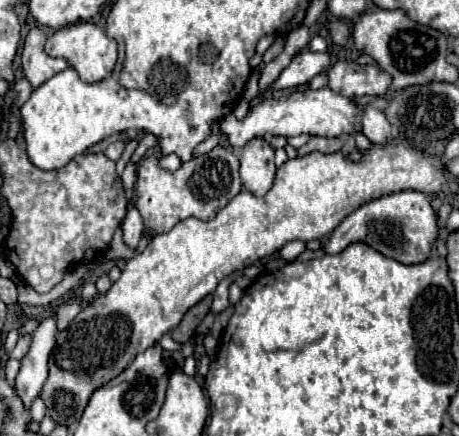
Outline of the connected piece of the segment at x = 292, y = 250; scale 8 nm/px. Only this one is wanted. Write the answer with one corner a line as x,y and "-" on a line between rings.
294,240
294,242
288,242
286,246
282,246
282,250
280,250
280,256
284,258
284,260
288,260
288,262
292,262
298,254
302,254
304,252
304,244
300,242
300,240

